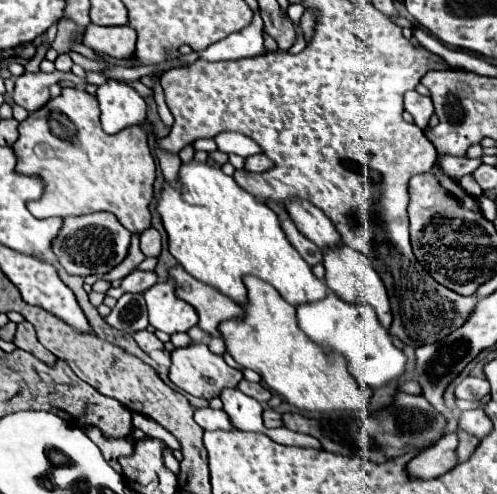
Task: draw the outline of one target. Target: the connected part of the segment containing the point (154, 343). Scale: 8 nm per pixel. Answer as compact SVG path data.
M139 331L139 333L135 333L133 335L133 339L135 339L135 343L145 351L145 353L151 353L151 351L163 351L163 343L155 337L155 333L151 333L151 331Z

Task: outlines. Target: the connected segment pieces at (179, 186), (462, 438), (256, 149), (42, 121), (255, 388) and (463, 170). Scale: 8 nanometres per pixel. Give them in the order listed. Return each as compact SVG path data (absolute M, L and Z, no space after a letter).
M193 159L191 163L181 163L179 179L175 183L163 183L157 201L157 213L169 237L169 253L185 267L185 271L191 273L195 279L217 287L221 293L235 299L239 305L245 303L245 285L241 281L243 275L255 275L271 283L291 305L309 303L325 297L327 293L325 283L319 281L311 273L311 267L295 253L295 249L291 249L291 243L287 241L279 225L279 217L251 193L241 189L235 179L227 177L219 167L199 163L197 159Z
M459 429L459 431L457 431L457 435L459 435L457 457L459 457L459 461L465 461L465 459L467 459L467 457L471 457L471 453L475 451L475 447L477 447L479 439L477 439L475 435L471 435L471 433L467 433L467 431L463 431L463 429Z
M219 133L215 137L215 143L217 143L219 151L235 153L235 155L241 155L241 157L263 153L263 149L251 137L241 135L241 133Z
M65 87L61 97L29 113L29 117L19 123L19 139L13 145L13 153L17 159L15 173L39 177L45 185L41 199L27 203L27 209L37 219L63 219L107 211L135 235L149 229L155 159L147 145L147 135L141 127L123 129L123 133L115 135L103 133L99 125L99 107L93 95Z
M243 379L239 383L239 391L243 391L245 395L249 395L249 397L261 401L261 403L267 403L269 397L271 397L271 391L269 389L265 389L261 383L249 383L247 379Z
M445 155L445 157L439 157L437 163L439 163L439 169L445 177L459 183L463 175L471 175L481 165L481 159L465 159L465 157Z

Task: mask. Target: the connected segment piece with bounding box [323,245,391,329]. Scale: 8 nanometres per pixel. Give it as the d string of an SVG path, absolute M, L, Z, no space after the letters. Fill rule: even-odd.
M337 245L335 249L323 249L323 267L325 267L327 287L333 293L337 293L343 301L349 301L349 303L369 303L375 309L379 323L385 329L391 327L391 309L389 309L385 285L381 281L381 277L377 275L377 271L373 269L371 261L363 253L347 247L347 245Z

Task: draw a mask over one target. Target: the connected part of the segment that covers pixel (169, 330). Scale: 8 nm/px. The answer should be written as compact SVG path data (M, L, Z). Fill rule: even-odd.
M171 281L155 283L145 293L145 301L149 309L149 325L167 335L187 333L199 321L195 309L175 297Z

